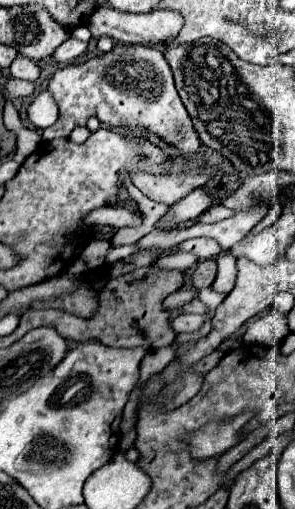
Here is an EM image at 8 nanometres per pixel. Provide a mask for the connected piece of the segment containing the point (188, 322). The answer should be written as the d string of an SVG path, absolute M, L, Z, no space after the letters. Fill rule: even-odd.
M180 314L178 318L172 320L172 328L176 334L180 332L196 332L202 324L204 324L204 316L196 316L196 314Z

